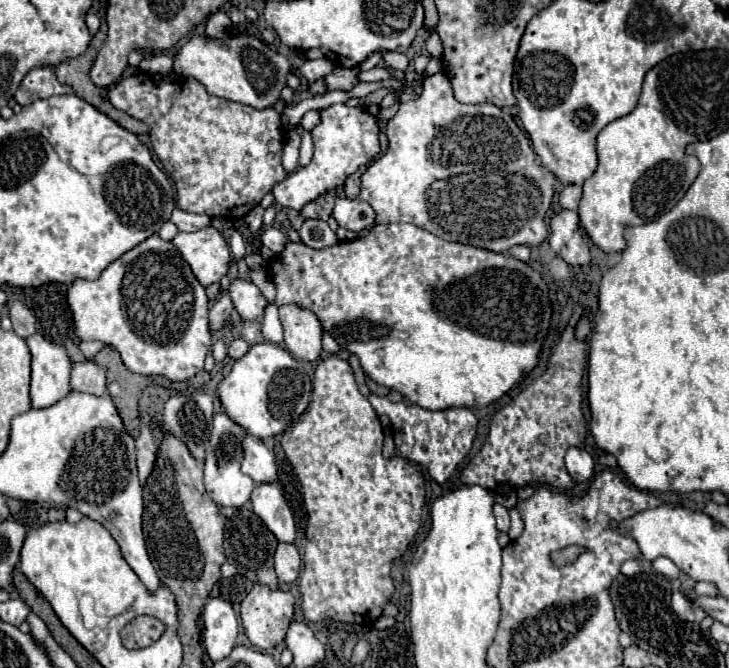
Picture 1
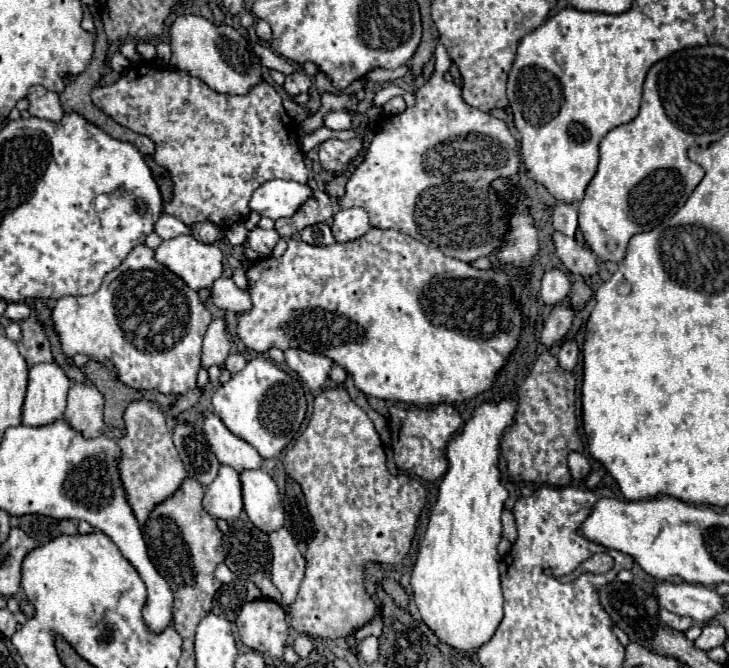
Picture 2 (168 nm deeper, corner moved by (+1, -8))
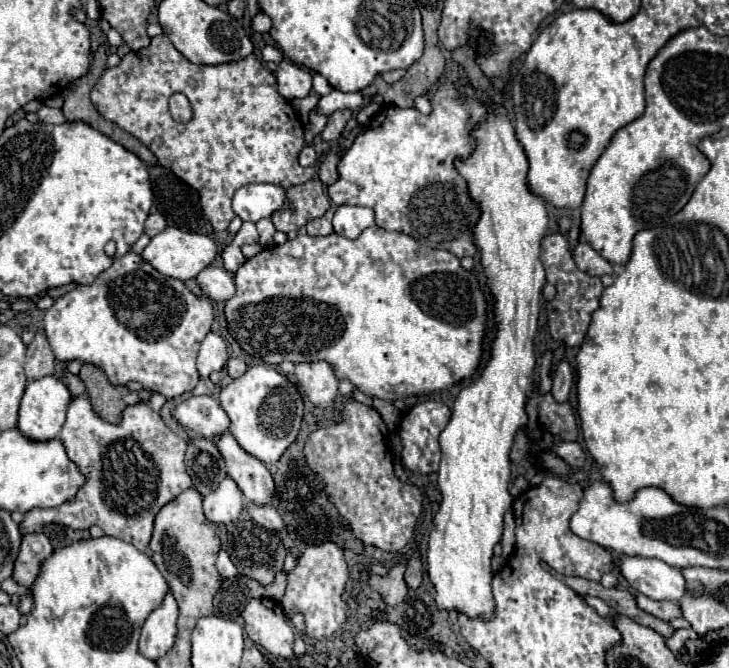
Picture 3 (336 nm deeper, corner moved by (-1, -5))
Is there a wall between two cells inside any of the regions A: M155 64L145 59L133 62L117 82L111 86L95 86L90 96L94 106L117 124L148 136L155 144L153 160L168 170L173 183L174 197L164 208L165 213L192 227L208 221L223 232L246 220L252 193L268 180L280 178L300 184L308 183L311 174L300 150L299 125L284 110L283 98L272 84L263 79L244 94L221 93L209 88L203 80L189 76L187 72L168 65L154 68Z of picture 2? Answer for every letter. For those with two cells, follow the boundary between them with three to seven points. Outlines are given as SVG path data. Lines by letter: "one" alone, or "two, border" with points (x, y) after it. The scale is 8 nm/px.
A: one

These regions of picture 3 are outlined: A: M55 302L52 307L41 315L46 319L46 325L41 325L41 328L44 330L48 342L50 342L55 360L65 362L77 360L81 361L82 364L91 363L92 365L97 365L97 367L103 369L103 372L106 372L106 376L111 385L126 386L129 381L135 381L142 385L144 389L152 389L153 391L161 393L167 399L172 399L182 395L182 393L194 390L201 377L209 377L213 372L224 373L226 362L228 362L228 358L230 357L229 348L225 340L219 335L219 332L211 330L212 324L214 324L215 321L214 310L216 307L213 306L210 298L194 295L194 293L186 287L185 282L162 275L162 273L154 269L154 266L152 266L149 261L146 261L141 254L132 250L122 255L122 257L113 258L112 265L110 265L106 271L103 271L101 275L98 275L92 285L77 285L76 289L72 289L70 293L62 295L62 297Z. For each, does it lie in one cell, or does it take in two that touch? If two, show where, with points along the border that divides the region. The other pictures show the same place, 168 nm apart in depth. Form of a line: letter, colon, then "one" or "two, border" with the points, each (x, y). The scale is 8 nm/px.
A: two, border (210, 329), (201, 341), (196, 356), (196, 369), (201, 376)

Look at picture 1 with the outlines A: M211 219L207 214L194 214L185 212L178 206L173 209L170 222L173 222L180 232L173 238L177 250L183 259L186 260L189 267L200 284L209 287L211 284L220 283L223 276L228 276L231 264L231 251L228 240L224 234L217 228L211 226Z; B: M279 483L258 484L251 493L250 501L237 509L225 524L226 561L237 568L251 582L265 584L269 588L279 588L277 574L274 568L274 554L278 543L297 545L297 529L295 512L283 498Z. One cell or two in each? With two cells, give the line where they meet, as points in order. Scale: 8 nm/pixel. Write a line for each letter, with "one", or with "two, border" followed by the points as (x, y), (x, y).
A: two, border (210, 226), (194, 231), (180, 232)
B: two, border (250, 501), (253, 511), (276, 537), (278, 542)

